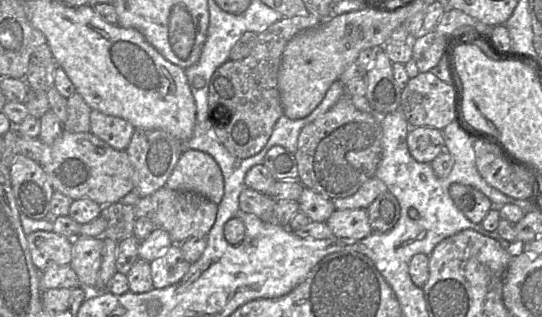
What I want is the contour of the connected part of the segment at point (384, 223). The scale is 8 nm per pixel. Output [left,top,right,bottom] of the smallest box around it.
[365,191,400,233]

